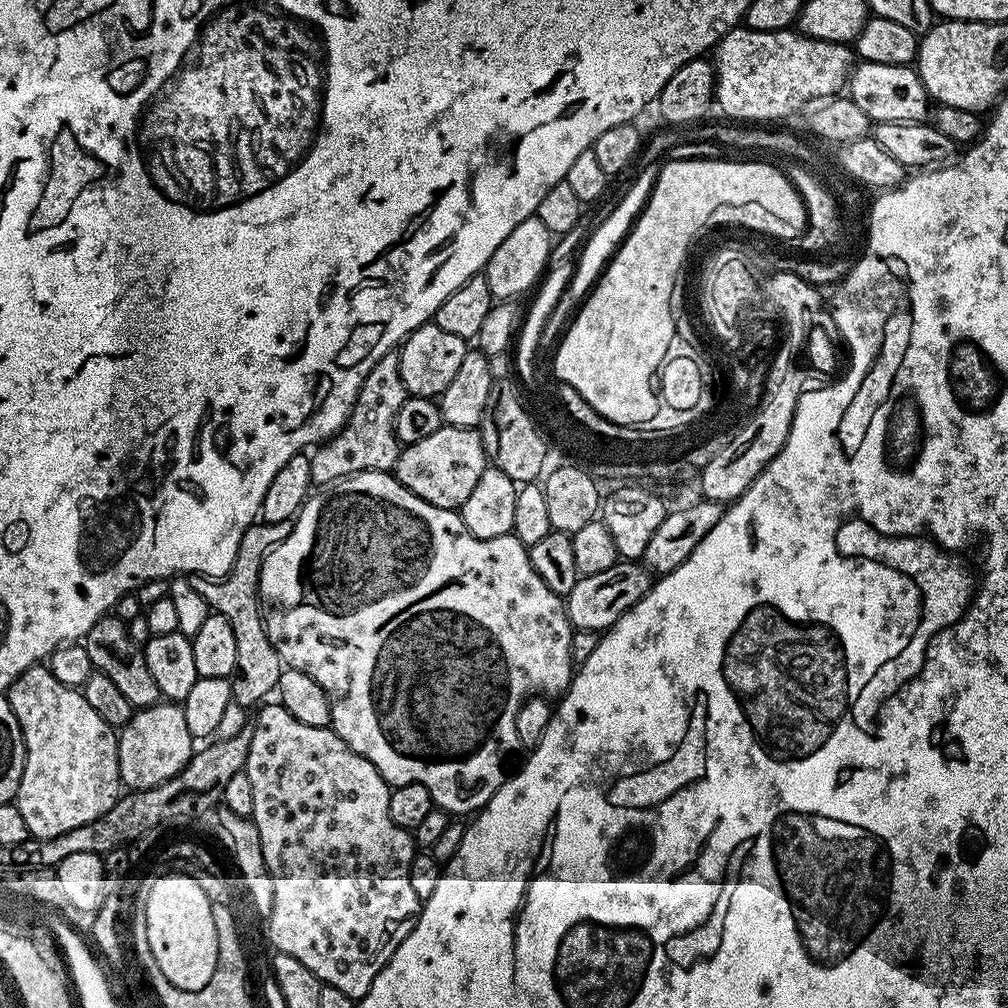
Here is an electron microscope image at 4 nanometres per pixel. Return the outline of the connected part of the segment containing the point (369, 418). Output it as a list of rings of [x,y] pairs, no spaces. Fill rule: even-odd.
[[[395,355],[383,356],[372,367],[358,390],[348,421],[331,440],[311,453],[310,474],[313,485],[327,486],[359,472],[392,472],[401,454],[402,445],[396,438],[396,415],[406,399],[399,362]]]

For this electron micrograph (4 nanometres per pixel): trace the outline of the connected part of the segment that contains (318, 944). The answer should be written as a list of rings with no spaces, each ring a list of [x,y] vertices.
[[[279,702],[265,703],[260,710],[261,712],[254,716],[246,771],[254,786],[254,810],[250,818],[256,824],[258,838],[262,842],[262,858],[266,862],[269,874],[272,875],[274,886],[272,912],[266,918],[268,940],[276,952],[290,954],[290,958],[298,958],[298,962],[302,962],[302,966],[306,966],[306,970],[310,970],[310,974],[314,974],[321,984],[338,986],[342,994],[350,994],[352,1000],[360,1000],[370,990],[374,978],[378,978],[386,962],[390,962],[394,950],[398,950],[398,946],[402,946],[410,930],[414,930],[420,917],[422,901],[418,894],[414,894],[414,886],[410,886],[410,866],[414,857],[418,855],[413,833],[398,826],[390,816],[392,788],[384,781],[382,774],[370,761],[362,758],[362,754],[350,750],[350,746],[342,742],[342,738],[334,729],[330,726],[306,726],[306,722],[298,722],[298,718],[294,718],[294,714],[290,714],[290,710],[283,708]]]

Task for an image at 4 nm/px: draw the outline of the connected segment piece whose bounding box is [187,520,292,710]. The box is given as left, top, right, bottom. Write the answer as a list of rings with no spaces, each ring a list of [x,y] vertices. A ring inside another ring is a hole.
[[[292,520],[269,524],[253,522],[242,534],[242,542],[238,542],[238,554],[227,576],[209,578],[192,574],[187,577],[190,586],[208,603],[209,609],[215,615],[226,618],[226,622],[230,622],[230,630],[234,630],[234,647],[238,650],[238,658],[236,673],[231,677],[232,699],[245,710],[251,709],[251,704],[259,705],[267,701],[271,697],[268,695],[277,691],[280,682],[280,655],[266,634],[260,613],[260,567],[270,549],[277,548],[291,532]]]

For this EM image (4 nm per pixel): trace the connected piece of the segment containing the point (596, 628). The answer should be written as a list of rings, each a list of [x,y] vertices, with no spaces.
[[[617,562],[606,570],[598,570],[598,574],[580,576],[574,590],[566,597],[568,621],[577,632],[603,633],[612,627],[626,610],[635,606],[648,593],[654,583],[653,573],[640,562]]]

